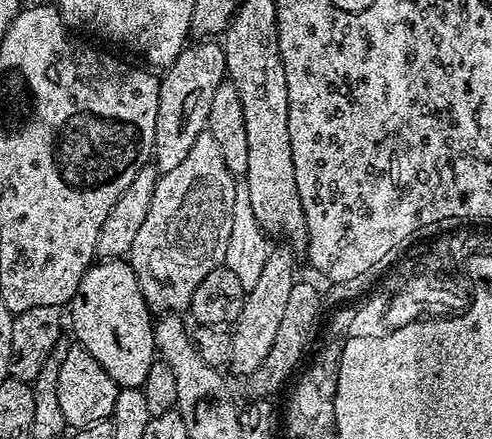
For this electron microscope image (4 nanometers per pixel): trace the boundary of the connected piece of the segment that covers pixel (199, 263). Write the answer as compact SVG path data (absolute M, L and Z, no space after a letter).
M204 131L196 142L192 142L192 150L180 162L180 166L161 173L158 185L152 194L152 206L148 206L148 214L140 231L136 234L136 242L132 242L128 253L128 262L140 282L140 290L146 299L146 305L154 314L182 314L189 309L192 294L196 294L196 286L212 274L212 270L223 267L228 254L228 234L232 234L232 201L236 199L234 189L236 177L224 166L224 158L220 155L220 146L216 146L212 134Z

